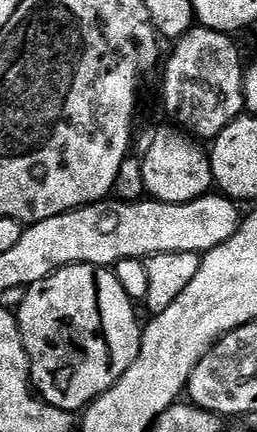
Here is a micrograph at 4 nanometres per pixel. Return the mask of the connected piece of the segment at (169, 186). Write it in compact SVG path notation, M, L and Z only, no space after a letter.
M176 125L160 128L144 154L143 181L145 192L159 201L184 202L205 196L215 184L209 152L187 130Z

